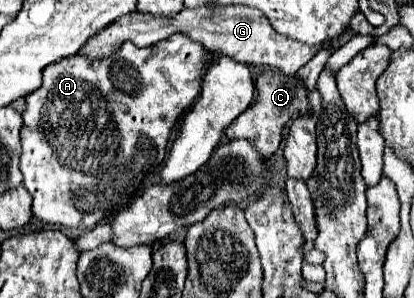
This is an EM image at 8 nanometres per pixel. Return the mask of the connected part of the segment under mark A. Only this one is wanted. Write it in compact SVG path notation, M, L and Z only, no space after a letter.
M177 33L147 49L125 41L103 61L87 61L87 57L79 57L77 53L55 65L47 65L43 69L43 85L25 97L21 129L23 155L19 167L23 185L33 197L33 217L47 225L93 229L109 211L129 199L129 189L133 199L141 181L165 159L175 123L199 95L207 55L201 43Z

